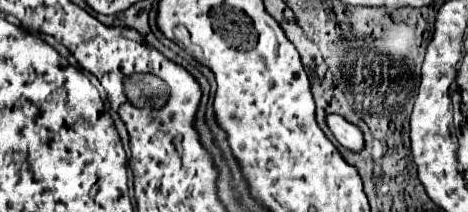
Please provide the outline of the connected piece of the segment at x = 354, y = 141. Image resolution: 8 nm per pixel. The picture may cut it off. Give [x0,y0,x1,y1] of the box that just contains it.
[327,114,363,152]

